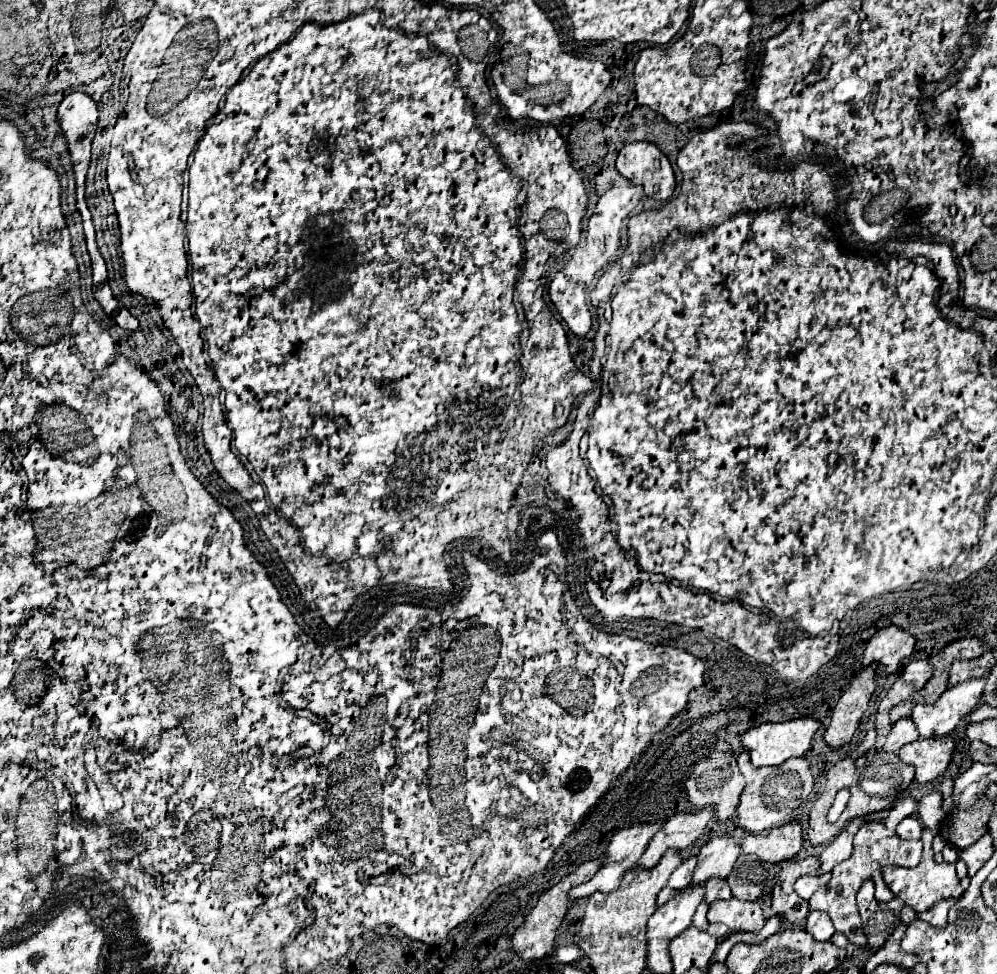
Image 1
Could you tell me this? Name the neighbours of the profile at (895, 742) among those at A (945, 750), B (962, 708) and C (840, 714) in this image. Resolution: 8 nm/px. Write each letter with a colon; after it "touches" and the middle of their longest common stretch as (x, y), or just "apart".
A: touches (908, 743)
B: touches (916, 725)
C: apart

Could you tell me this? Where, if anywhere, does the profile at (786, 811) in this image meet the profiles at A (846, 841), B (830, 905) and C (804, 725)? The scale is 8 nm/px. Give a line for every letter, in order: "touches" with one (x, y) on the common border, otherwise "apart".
A: apart
B: apart
C: touches (768, 766)

